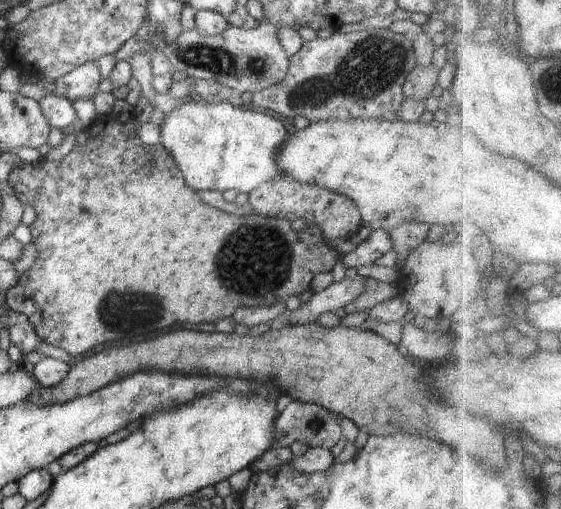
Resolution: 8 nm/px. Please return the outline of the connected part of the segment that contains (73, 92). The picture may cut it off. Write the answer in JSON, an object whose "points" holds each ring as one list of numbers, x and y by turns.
{"points":[[86,62,54,81,54,94,69,99,87,99,95,95,102,82,96,62]]}

